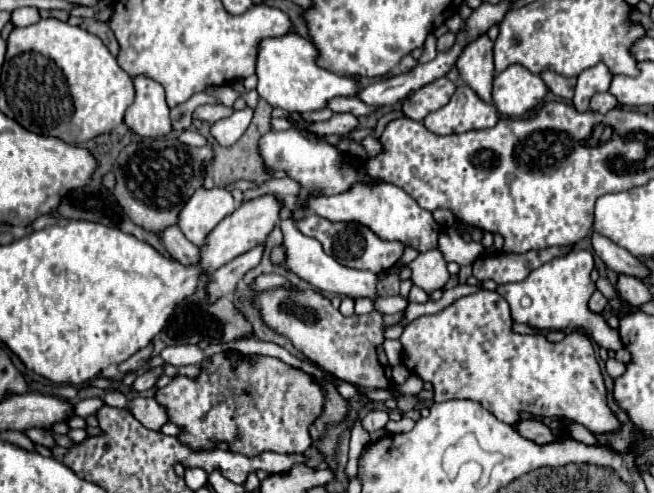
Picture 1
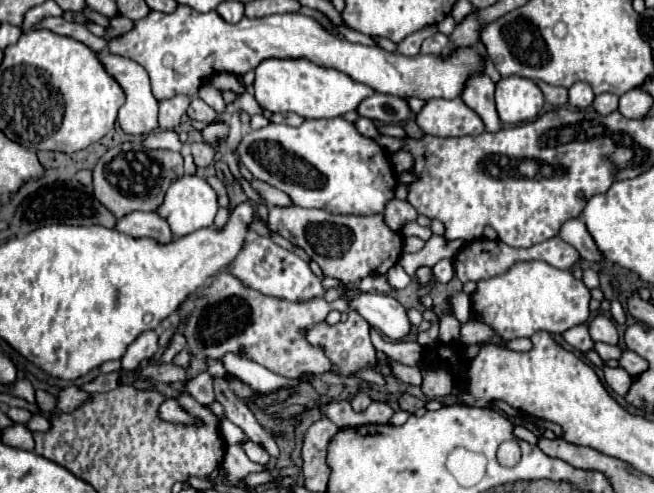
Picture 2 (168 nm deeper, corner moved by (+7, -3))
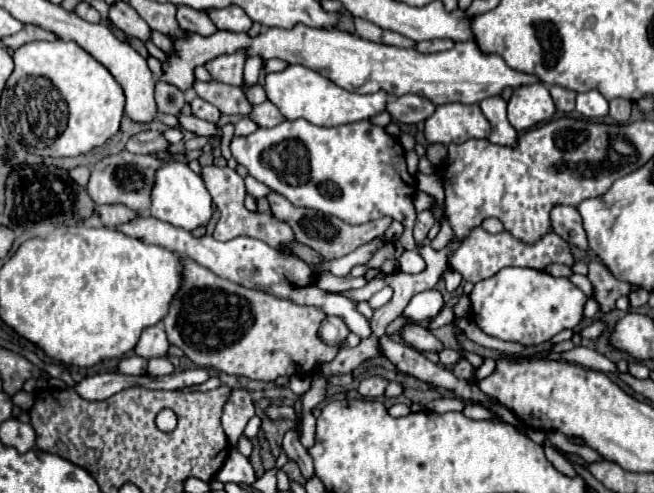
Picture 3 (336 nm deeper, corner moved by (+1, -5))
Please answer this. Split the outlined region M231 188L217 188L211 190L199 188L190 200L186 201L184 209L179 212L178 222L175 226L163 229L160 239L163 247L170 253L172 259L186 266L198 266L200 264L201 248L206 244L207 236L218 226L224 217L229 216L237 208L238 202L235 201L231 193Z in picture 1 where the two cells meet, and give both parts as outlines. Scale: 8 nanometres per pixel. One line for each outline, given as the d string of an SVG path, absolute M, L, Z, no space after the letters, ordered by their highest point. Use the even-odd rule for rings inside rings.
M199 188L178 215L178 228L190 243L203 248L207 236L237 208L231 188Z
M178 225L163 229L160 233L160 239L172 259L186 266L198 266L200 264L201 249L198 249L185 238Z

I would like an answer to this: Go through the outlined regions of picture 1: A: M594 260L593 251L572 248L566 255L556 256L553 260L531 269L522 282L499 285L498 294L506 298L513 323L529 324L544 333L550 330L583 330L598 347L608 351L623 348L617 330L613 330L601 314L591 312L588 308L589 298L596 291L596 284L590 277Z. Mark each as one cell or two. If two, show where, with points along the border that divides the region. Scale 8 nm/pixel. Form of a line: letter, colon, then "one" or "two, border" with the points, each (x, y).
A: one

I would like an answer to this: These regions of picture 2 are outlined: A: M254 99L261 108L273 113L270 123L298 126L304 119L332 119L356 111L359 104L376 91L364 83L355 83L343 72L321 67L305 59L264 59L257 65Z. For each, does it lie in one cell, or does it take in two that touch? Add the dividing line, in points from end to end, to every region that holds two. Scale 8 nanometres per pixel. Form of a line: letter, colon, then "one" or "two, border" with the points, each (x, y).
A: two, border (273, 113), (292, 111), (303, 120)

